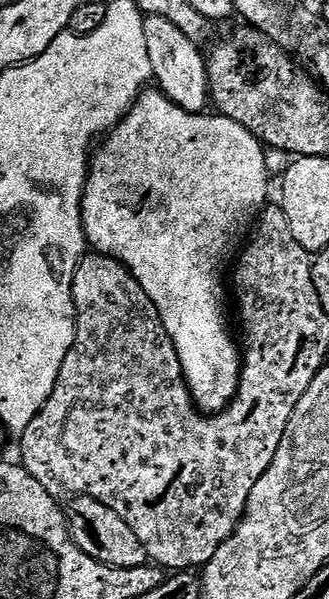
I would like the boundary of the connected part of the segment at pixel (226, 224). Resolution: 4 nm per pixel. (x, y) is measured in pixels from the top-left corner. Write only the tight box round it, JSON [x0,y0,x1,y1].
[82,89,272,413]

